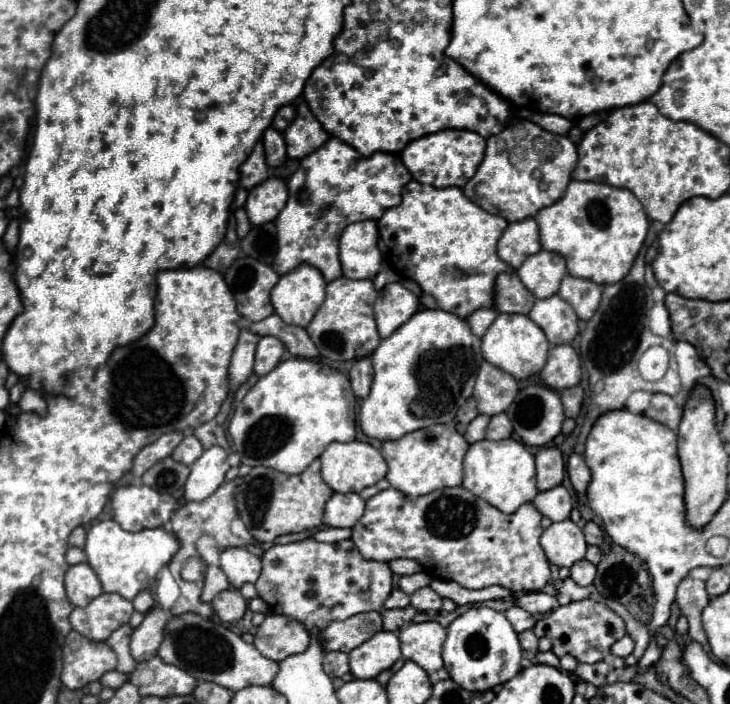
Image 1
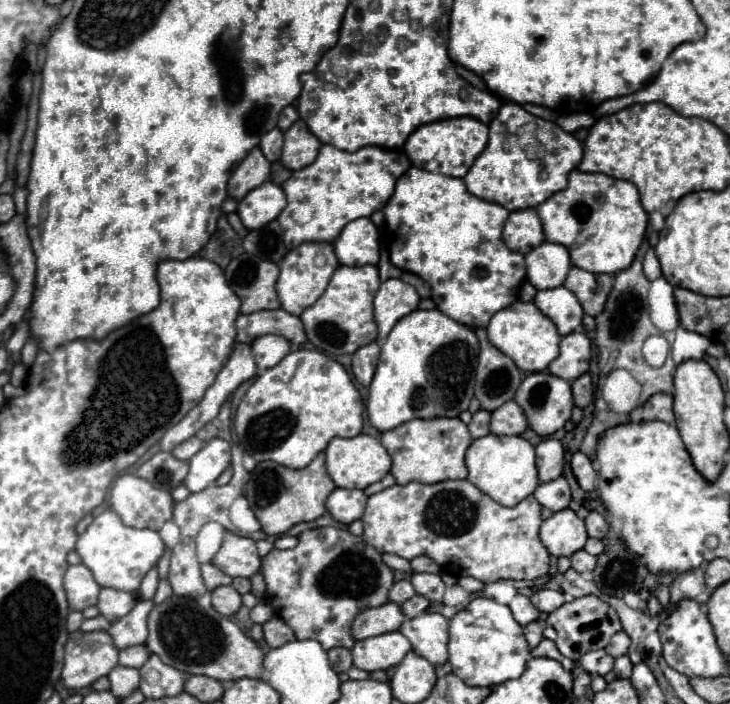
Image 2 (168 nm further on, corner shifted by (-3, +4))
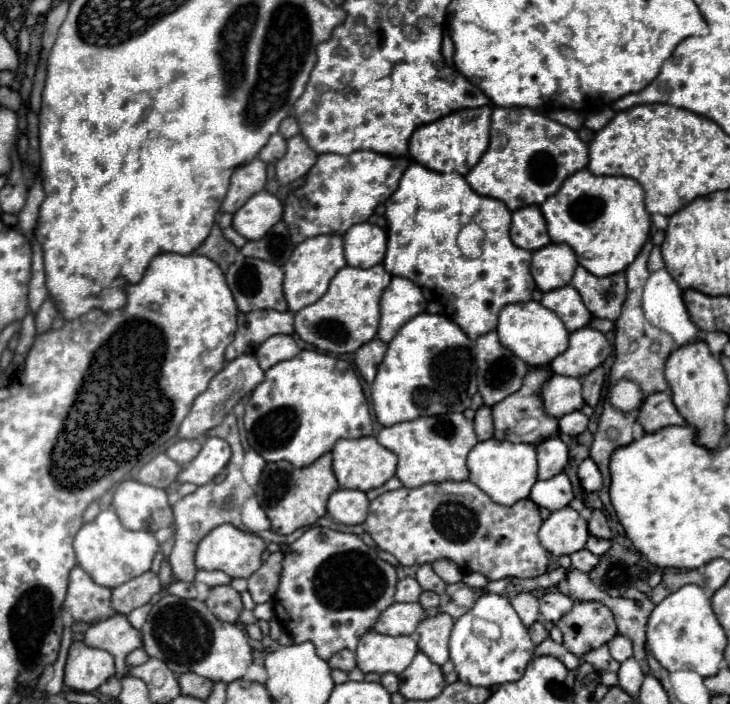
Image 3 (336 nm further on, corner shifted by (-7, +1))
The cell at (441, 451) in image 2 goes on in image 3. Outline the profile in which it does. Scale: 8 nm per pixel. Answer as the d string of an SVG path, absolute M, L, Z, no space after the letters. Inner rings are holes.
M444 414L430 418L416 418L412 422L400 422L378 432L378 442L398 456L396 476L406 488L416 488L428 482L446 480L468 480L466 456L476 446L478 438L474 434L472 422L464 414Z

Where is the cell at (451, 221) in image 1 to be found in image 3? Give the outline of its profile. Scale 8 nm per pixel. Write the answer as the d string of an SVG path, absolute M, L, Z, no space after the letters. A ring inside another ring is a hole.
M412 162L412 164L406 168L406 172L402 174L398 190L396 190L396 192L388 198L388 202L386 202L386 220L388 220L388 252L386 252L386 258L384 258L384 268L386 268L392 276L404 276L404 278L412 280L412 282L418 284L418 286L430 288L430 290L438 296L438 302L444 306L446 316L452 318L452 320L456 320L456 324L460 324L460 328L464 328L464 332L468 332L468 336L470 336L472 340L476 340L476 338L482 336L484 332L492 332L492 330L496 330L498 314L500 314L500 310L502 310L504 306L508 306L508 304L518 304L518 302L528 302L528 300L532 298L534 288L536 288L536 284L534 284L534 280L532 280L532 274L530 274L530 258L532 258L532 252L522 250L522 248L516 248L516 246L512 244L512 240L510 240L510 222L512 222L512 220L510 220L510 218L512 218L512 212L506 208L504 202L500 202L500 200L492 200L492 198L488 198L488 196L480 196L480 194L476 194L476 192L468 186L468 182L466 182L464 176L460 176L460 174L456 174L456 172L452 172L452 174L432 172L432 170L424 168L422 164ZM466 224L478 224L478 226L486 232L486 236L482 238L482 256L476 258L476 260L466 258L466 256L462 254L462 250L458 248L458 244L456 244L456 234L458 234L460 228L466 226Z

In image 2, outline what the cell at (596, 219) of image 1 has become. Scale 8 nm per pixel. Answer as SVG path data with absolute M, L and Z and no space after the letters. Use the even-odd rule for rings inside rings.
M574 169L568 175L568 187L562 189L560 193L554 193L548 201L540 203L536 211L542 219L546 241L564 245L570 251L572 265L586 269L590 273L614 275L618 271L628 269L628 265L634 261L634 255L644 239L646 225L648 225L648 213L642 209L636 185L624 179L604 175L604 173L582 173L578 169Z

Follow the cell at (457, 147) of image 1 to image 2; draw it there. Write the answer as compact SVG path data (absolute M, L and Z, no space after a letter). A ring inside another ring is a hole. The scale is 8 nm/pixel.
M452 117L420 125L420 129L416 129L408 137L404 151L412 161L412 165L416 167L432 169L450 177L464 177L474 159L484 151L486 143L488 143L488 125L484 125L474 117Z

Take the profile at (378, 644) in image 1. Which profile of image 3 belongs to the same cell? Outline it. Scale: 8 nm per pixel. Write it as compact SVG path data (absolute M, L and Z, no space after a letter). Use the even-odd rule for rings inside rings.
M370 630L360 638L356 658L358 668L364 674L366 672L400 674L404 672L404 668L410 666L416 652L418 646L412 640L412 636L384 636Z

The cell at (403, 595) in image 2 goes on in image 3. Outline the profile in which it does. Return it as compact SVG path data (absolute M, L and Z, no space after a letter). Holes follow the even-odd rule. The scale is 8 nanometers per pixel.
M404 578L404 580L398 580L398 586L396 586L396 596L394 600L396 602L418 602L422 594L422 588L420 584L416 582L416 578Z

